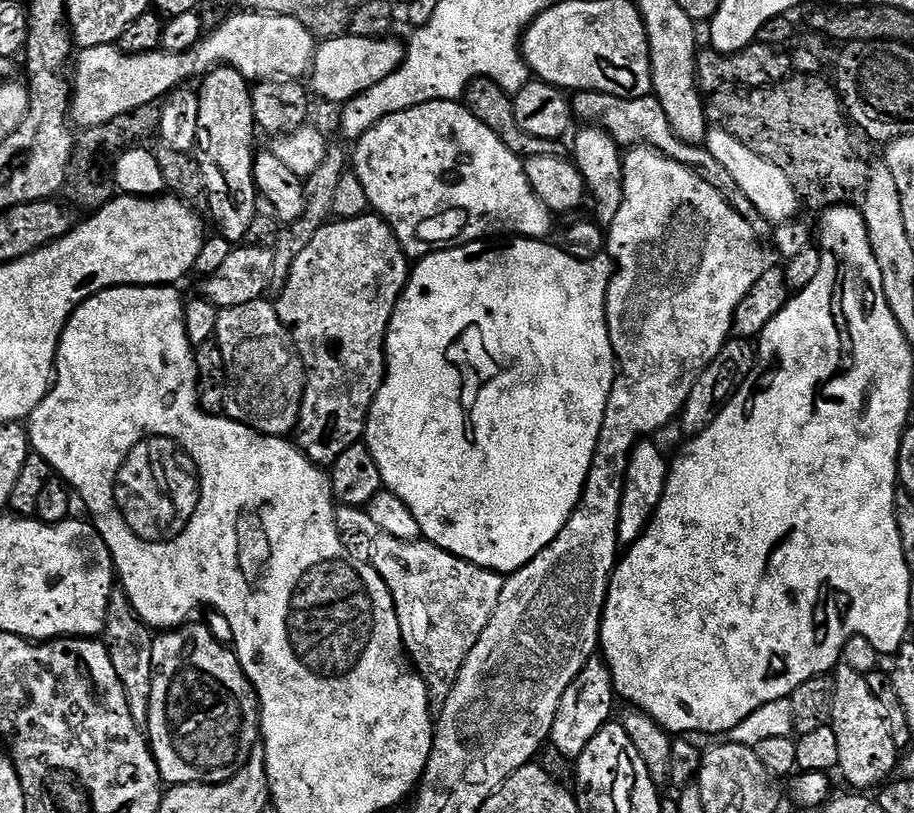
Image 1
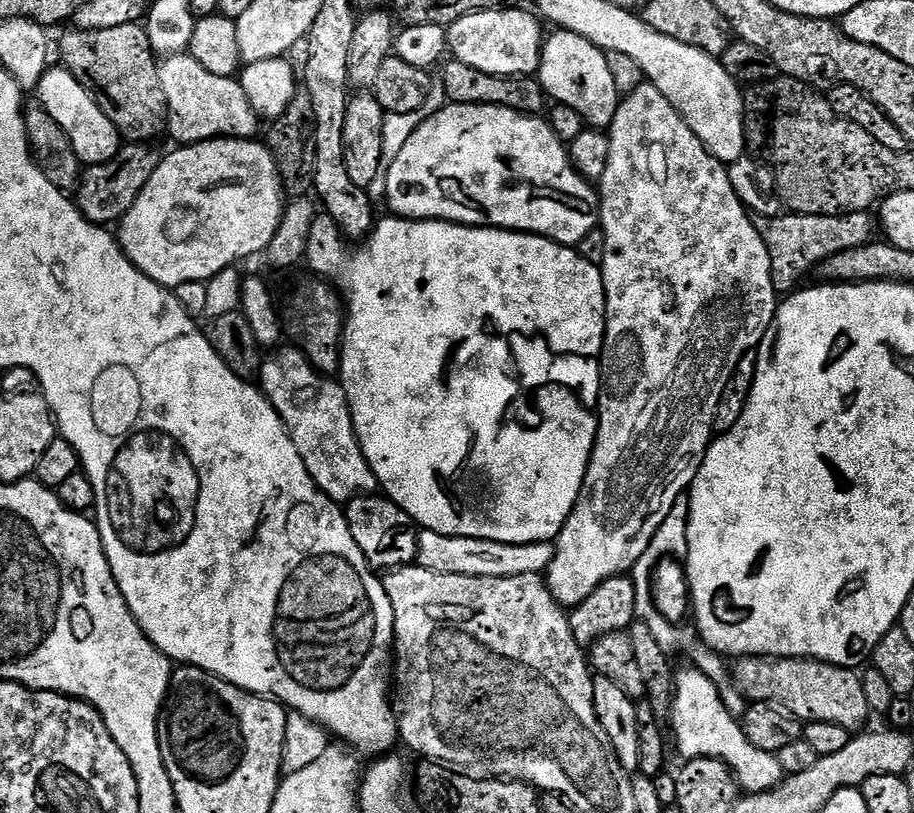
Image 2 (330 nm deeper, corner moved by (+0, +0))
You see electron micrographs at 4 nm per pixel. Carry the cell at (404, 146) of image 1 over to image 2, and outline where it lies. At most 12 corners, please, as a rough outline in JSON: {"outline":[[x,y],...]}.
{"outline":[[445,103],[386,204],[578,246],[600,197],[540,116]]}

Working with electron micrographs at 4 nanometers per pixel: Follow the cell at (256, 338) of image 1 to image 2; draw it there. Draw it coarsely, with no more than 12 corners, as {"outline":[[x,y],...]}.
{"outline":[[299,347],[258,387],[310,478],[341,506],[378,481],[344,387]]}

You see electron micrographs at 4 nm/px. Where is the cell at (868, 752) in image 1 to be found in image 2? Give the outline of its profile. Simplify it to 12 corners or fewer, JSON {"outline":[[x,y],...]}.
{"outline":[[745,656],[736,687],[802,722],[870,719],[859,671]]}

